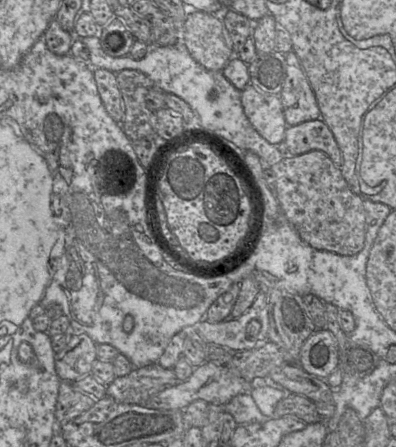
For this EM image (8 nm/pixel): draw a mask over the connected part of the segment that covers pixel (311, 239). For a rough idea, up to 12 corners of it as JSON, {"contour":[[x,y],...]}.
{"contour":[[320,150],[271,166],[303,241],[342,256],[365,241],[363,200]]}

